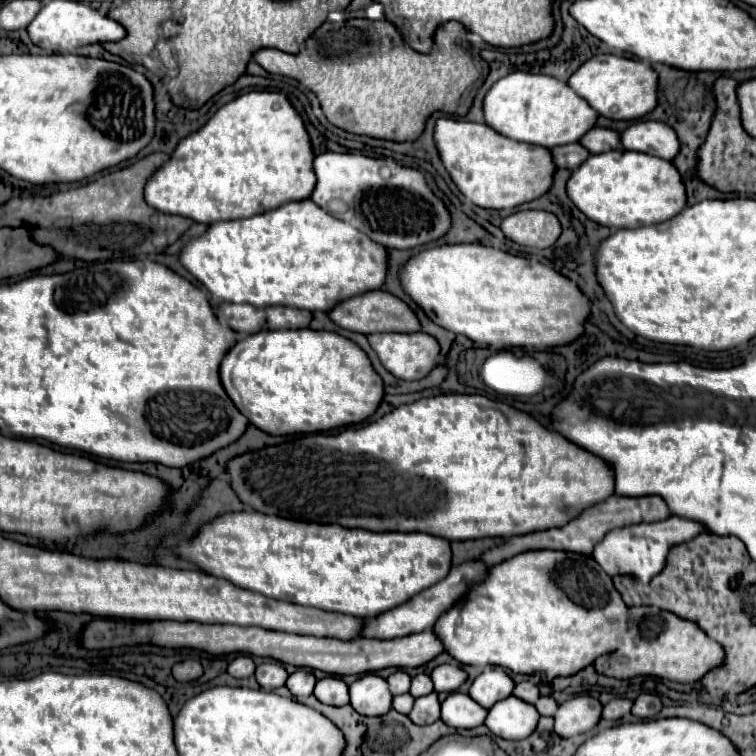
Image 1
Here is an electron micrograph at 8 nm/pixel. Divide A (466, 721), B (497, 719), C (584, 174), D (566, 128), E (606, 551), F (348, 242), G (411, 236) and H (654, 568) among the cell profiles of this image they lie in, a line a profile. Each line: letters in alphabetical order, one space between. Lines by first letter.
A
B
C
D
E H
F
G

